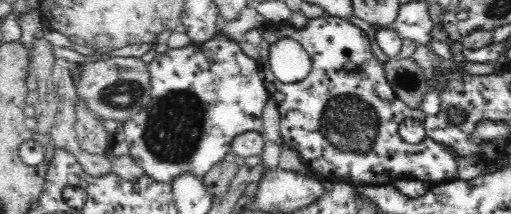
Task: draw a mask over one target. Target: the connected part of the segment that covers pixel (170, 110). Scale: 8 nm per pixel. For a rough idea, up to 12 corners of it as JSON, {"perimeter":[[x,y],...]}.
{"perimeter":[[238,41],[169,48],[123,122],[159,183],[203,179],[270,99]]}

